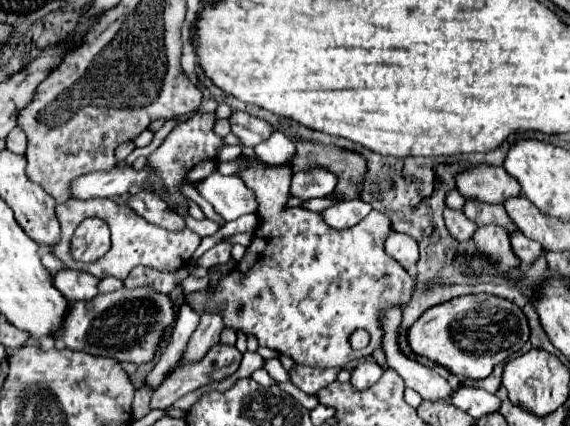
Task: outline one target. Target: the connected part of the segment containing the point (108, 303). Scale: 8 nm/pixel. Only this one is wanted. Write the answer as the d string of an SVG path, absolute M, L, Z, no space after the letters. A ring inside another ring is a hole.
M119 289L115 293L97 295L93 301L75 301L69 305L69 317L65 317L65 325L61 325L61 333L57 333L59 343L63 343L69 349L85 351L91 355L103 355L103 357L115 357L117 361L131 361L131 363L147 363L155 355L161 339L163 329L167 325L175 323L173 313L173 301L169 295L155 293L151 289Z

